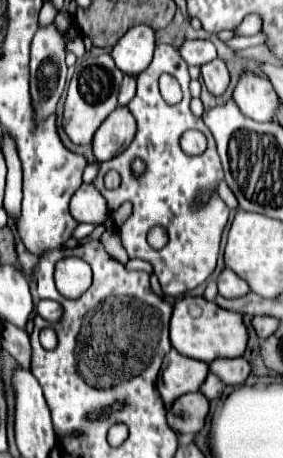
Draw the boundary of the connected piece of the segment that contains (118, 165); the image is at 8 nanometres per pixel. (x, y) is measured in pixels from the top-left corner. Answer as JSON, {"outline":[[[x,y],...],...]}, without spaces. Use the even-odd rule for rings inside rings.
{"outline":[[[157,45],[151,65],[137,75],[137,95],[127,105],[133,117],[137,119],[137,135],[133,143],[121,155],[113,157],[111,161],[101,163],[99,175],[93,181],[95,187],[109,201],[111,209],[117,209],[125,201],[133,203],[133,215],[119,227],[123,247],[127,249],[129,257],[139,257],[139,259],[149,261],[155,269],[155,275],[163,291],[167,295],[173,295],[175,299],[199,287],[215,271],[219,245],[221,245],[221,233],[229,219],[229,207],[215,193],[217,181],[223,181],[221,161],[219,161],[211,131],[205,127],[203,119],[195,117],[189,109],[189,101],[191,101],[189,81],[191,81],[191,75],[179,51],[175,51],[171,45]],[[161,73],[175,75],[175,79],[179,81],[183,89],[183,103],[171,107],[163,101],[159,93],[159,85],[157,85]],[[187,129],[197,129],[207,137],[207,149],[203,155],[191,157],[183,153],[179,139],[183,131]],[[133,159],[143,159],[145,171],[141,175],[133,173],[131,169]],[[111,169],[121,175],[121,185],[117,189],[107,189],[103,183],[103,177]],[[203,193],[209,193],[209,203],[197,205],[197,199]],[[157,225],[165,227],[169,235],[169,243],[159,251],[151,249],[147,243],[149,229]]]}

